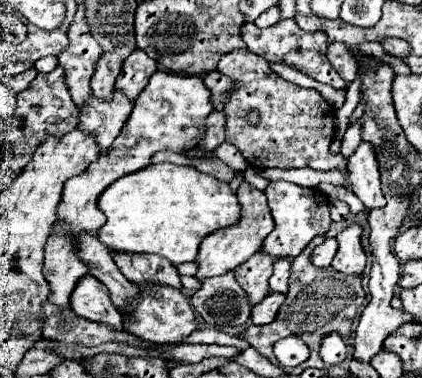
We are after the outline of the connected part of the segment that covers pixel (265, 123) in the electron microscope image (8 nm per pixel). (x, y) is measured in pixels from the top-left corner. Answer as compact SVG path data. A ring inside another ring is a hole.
M233 50L223 54L217 70L235 82L223 108L225 140L233 144L253 168L313 168L321 172L341 170L345 172L345 184L349 184L347 160L343 154L333 154L329 148L335 136L335 110L317 90L301 88L281 78L263 58L257 58L249 50ZM247 110L259 112L259 126L245 122L243 116Z

